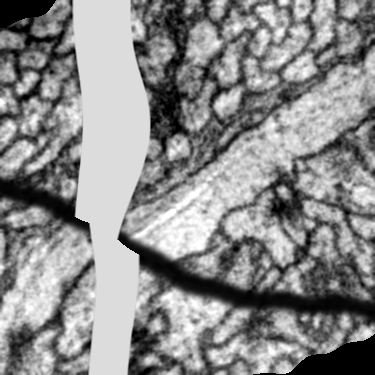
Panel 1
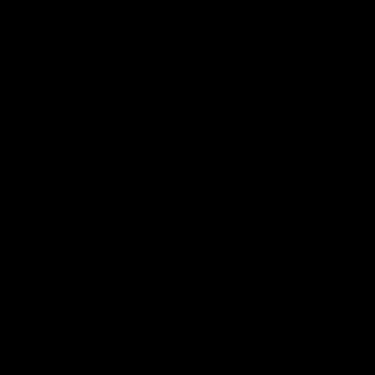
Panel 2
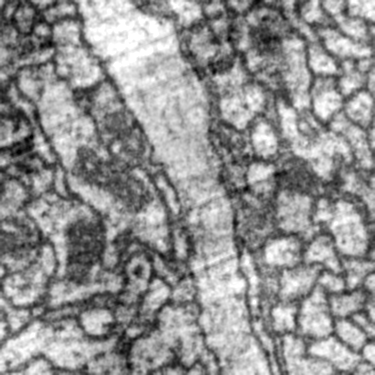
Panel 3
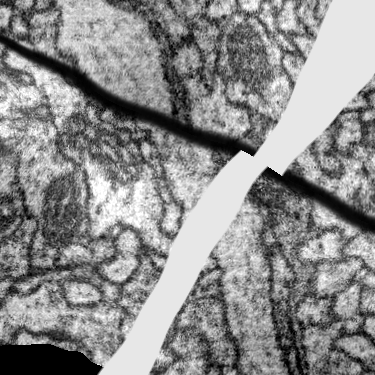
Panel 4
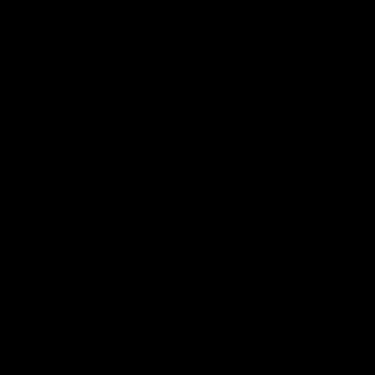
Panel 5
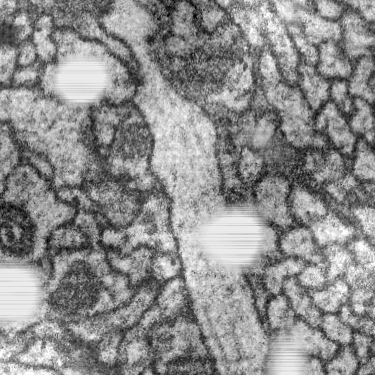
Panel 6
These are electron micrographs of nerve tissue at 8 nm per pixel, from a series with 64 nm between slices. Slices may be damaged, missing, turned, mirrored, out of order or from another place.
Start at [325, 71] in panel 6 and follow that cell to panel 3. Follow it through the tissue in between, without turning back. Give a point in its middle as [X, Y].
[352, 80]

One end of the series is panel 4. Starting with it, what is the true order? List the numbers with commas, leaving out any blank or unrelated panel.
4, 3, 1, 6

